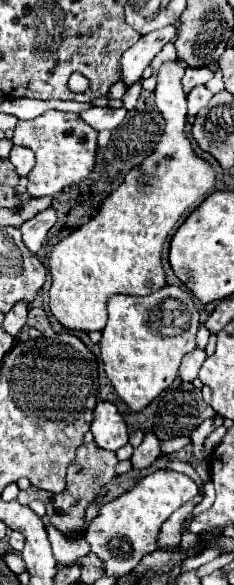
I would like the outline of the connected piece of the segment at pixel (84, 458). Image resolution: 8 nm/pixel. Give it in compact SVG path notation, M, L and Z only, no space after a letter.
M94 442L84 443L78 447L76 457L72 461L72 465L68 467L66 473L66 489L62 493L48 493L48 491L38 491L38 489L24 489L18 493L16 501L22 505L28 505L34 499L42 499L46 505L46 513L50 517L50 523L60 529L64 535L68 535L70 531L80 529L80 525L84 525L84 511L86 507L98 497L100 489L114 477L114 467L118 465L118 459L112 451L104 451L98 449Z

